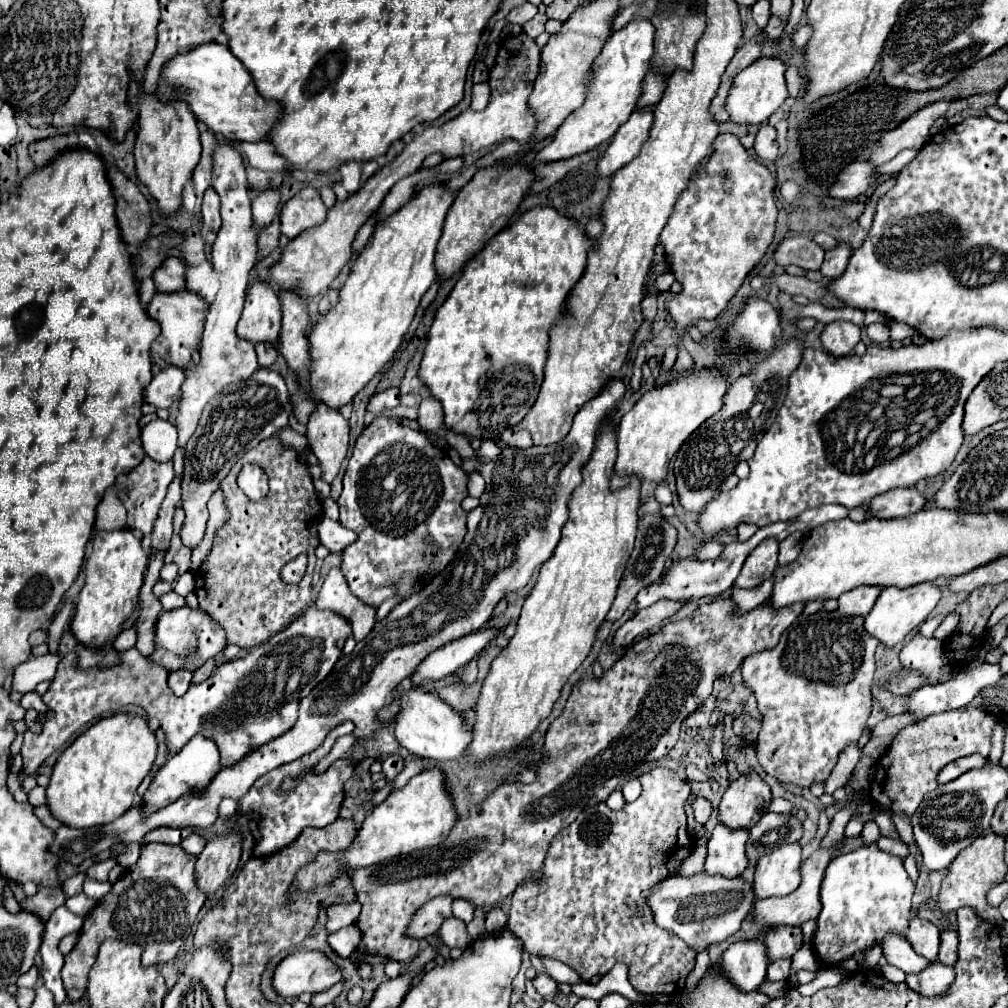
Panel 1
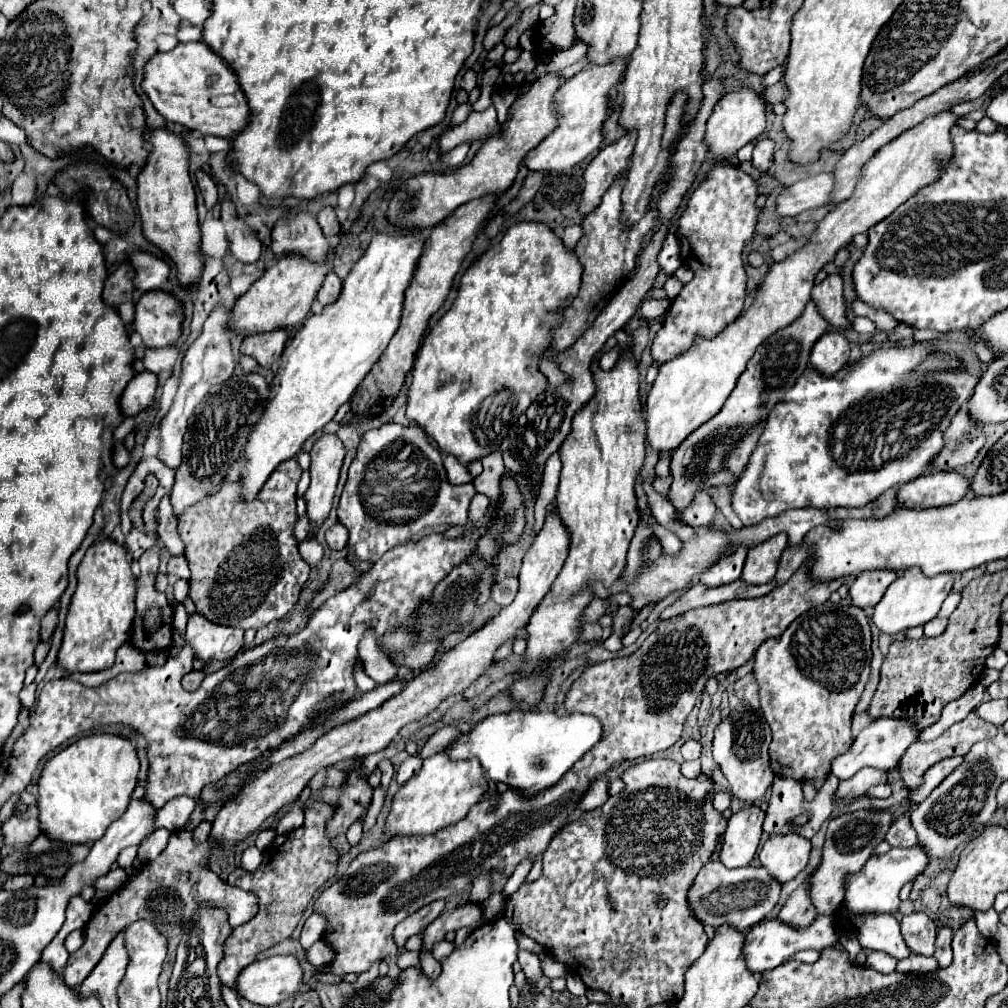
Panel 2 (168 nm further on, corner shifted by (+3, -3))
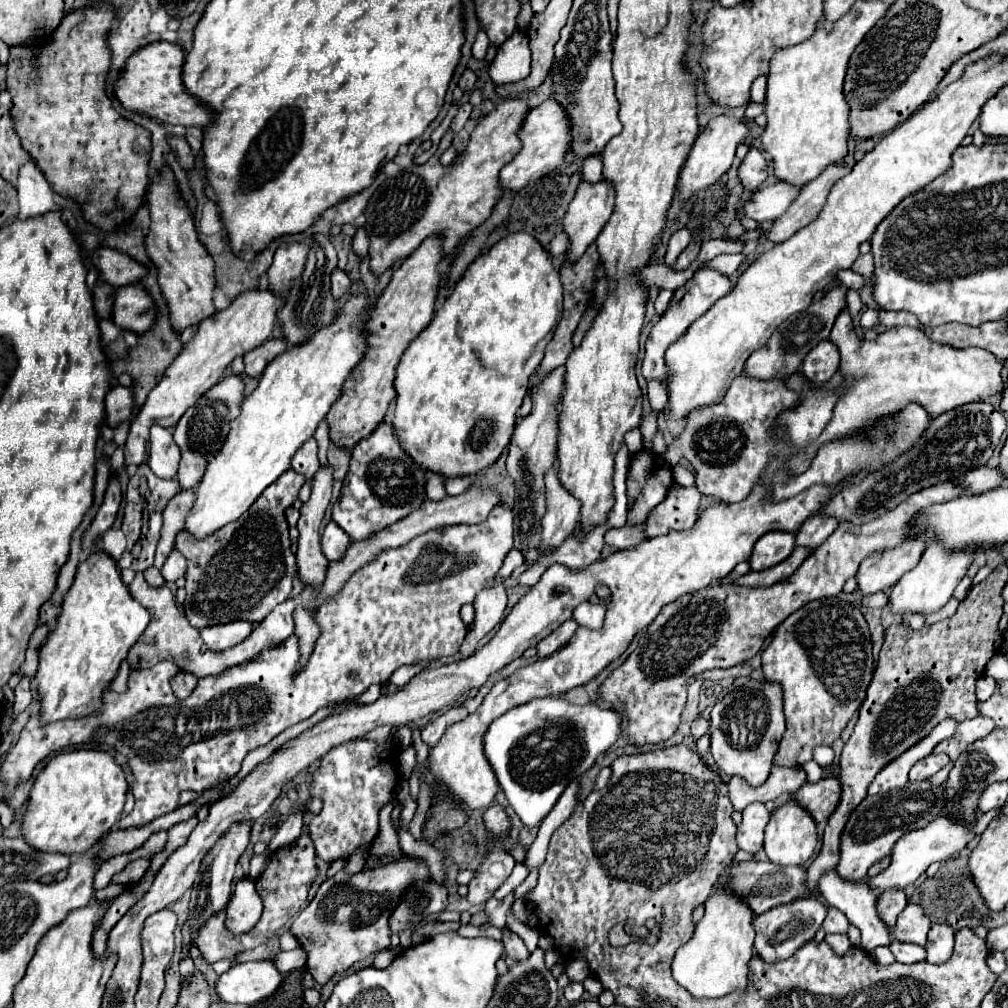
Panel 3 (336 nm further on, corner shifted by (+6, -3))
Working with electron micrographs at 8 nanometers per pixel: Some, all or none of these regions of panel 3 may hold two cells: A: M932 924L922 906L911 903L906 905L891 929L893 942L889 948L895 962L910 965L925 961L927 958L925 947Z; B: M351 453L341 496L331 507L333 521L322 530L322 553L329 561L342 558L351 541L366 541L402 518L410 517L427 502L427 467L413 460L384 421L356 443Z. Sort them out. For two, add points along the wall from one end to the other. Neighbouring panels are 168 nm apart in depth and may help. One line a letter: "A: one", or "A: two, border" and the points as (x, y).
A: two, border (893, 939), (896, 938), (899, 941), (906, 941), (924, 947)
B: two, border (333, 520), (342, 530), (351, 540)

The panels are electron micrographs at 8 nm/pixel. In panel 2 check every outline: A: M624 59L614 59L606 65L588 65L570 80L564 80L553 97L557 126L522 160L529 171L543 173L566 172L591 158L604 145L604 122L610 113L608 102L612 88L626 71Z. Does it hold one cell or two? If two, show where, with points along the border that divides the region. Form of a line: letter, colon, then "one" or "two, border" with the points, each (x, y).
A: one

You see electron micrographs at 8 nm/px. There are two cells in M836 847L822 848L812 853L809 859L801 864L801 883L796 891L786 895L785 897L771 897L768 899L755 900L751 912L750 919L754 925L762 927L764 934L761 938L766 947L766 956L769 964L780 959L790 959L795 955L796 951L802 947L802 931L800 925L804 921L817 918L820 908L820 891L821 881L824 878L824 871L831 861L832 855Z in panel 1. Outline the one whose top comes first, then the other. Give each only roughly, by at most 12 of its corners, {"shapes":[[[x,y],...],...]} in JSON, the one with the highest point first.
{"shapes":[[[836,847],[801,864],[785,897],[755,900],[750,919],[764,933],[817,918],[821,881]],[[800,927],[762,934],[769,964],[790,959],[802,947]]]}

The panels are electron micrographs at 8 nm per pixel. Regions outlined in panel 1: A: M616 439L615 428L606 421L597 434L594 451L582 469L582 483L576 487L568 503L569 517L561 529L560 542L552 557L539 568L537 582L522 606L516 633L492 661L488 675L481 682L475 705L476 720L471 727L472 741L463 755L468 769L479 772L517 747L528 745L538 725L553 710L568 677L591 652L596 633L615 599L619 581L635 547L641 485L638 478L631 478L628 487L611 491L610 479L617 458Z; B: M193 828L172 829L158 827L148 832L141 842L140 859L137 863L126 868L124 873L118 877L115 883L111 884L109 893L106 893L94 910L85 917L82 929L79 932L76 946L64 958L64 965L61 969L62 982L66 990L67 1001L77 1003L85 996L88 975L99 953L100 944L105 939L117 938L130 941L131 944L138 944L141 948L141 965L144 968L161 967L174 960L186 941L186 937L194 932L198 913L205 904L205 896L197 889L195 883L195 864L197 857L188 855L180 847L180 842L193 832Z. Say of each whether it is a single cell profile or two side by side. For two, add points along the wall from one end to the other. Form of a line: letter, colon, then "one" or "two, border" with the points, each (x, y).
A: one
B: two, border (178, 844), (150, 841), (142, 845)

